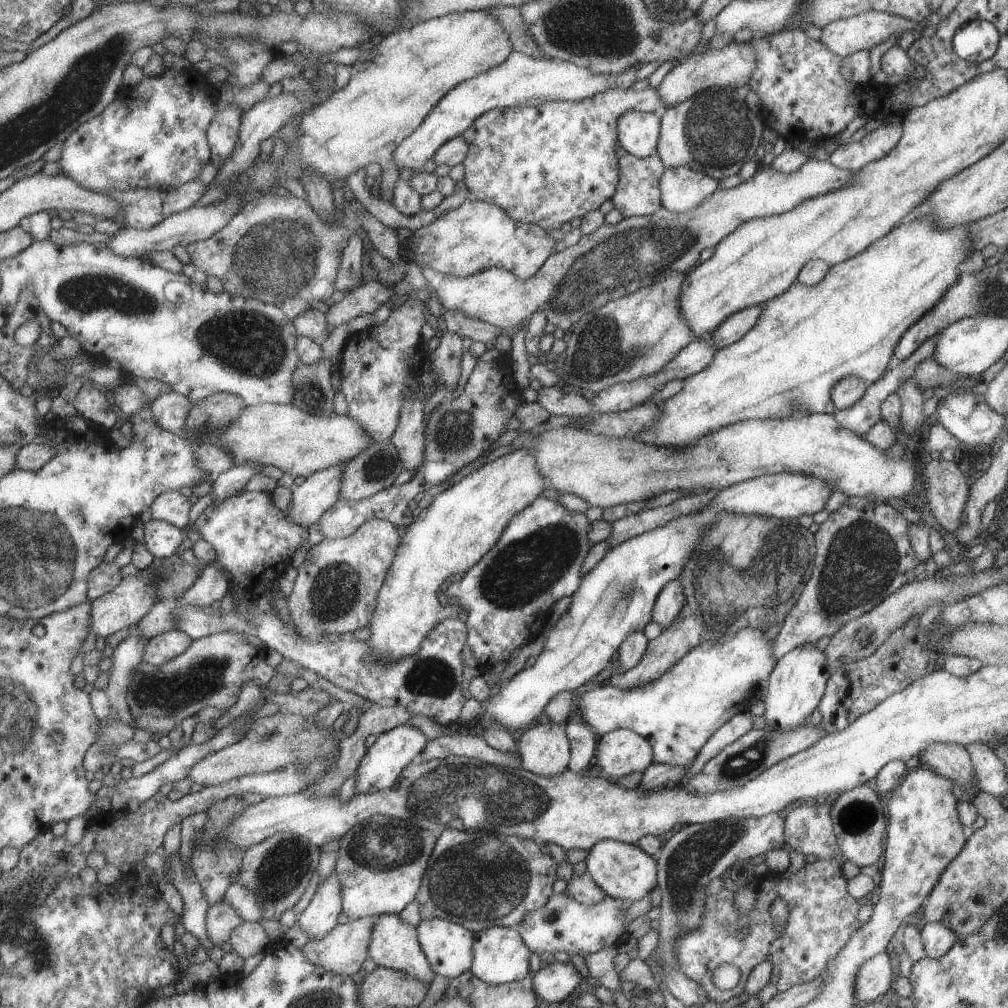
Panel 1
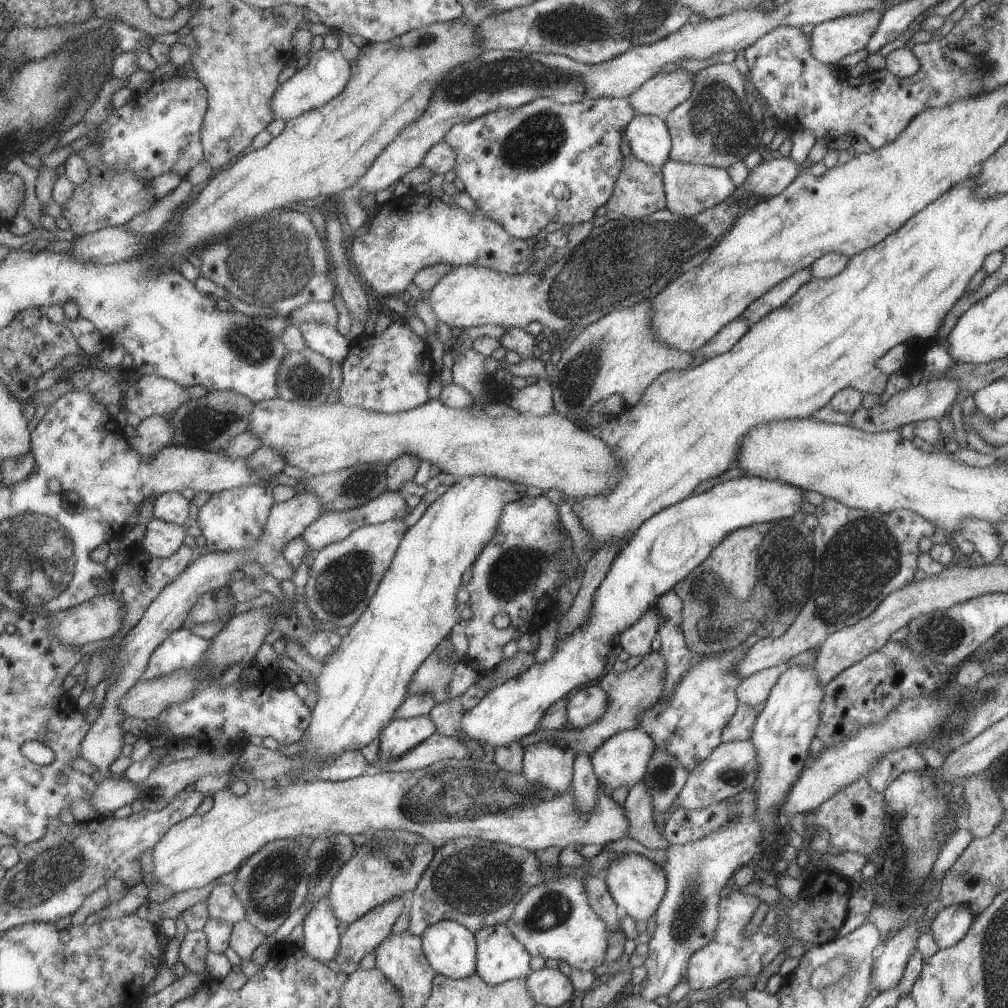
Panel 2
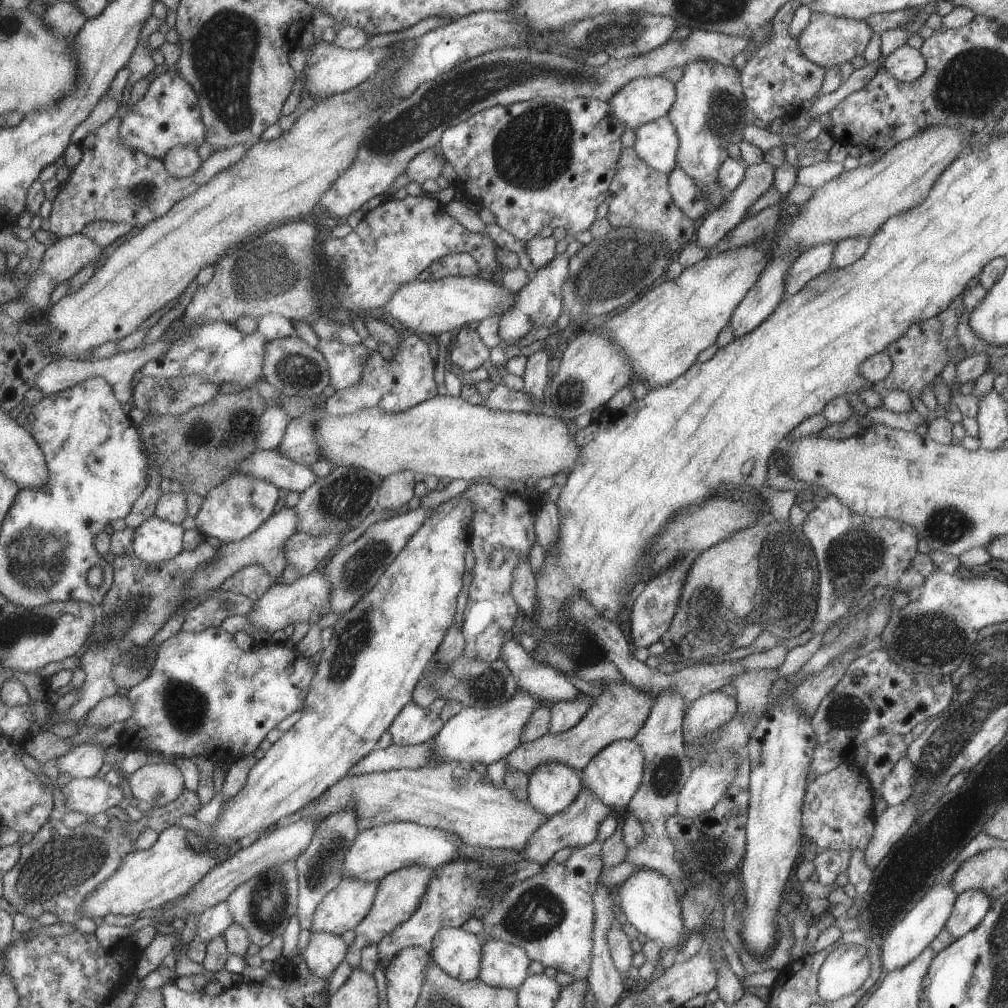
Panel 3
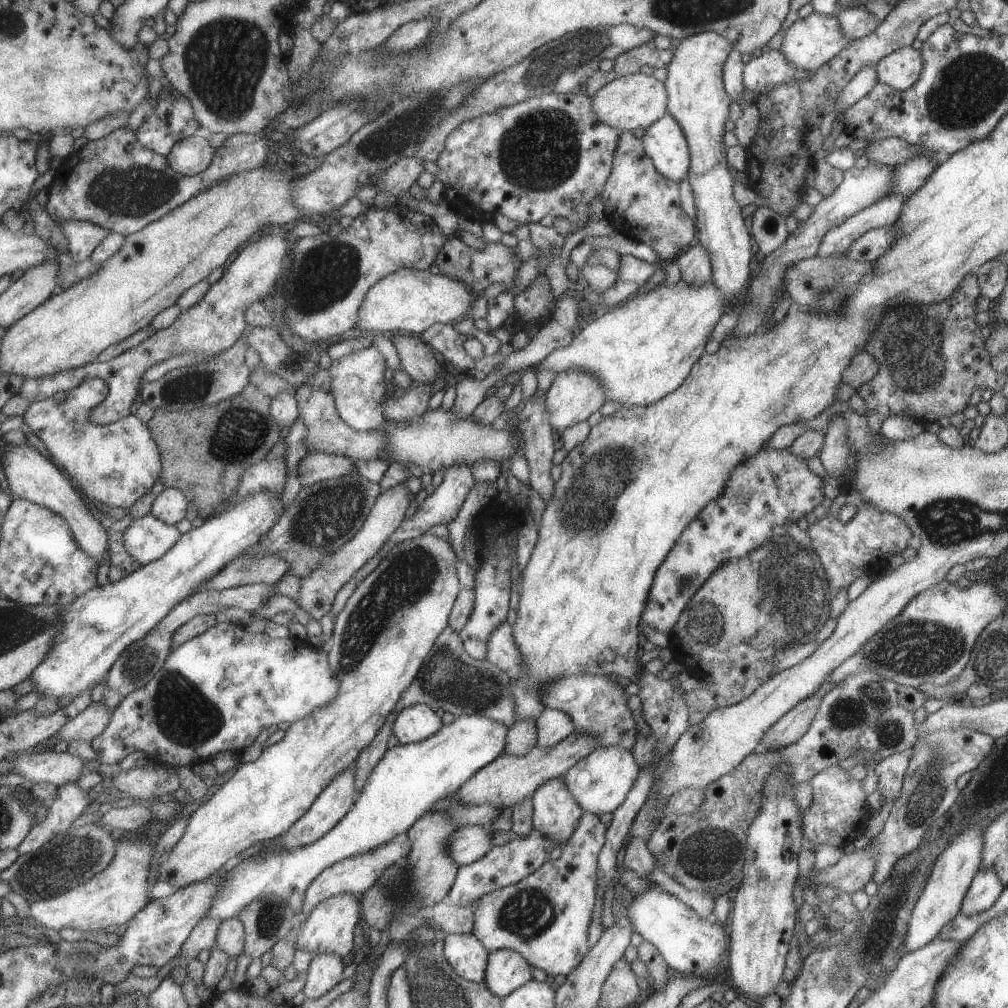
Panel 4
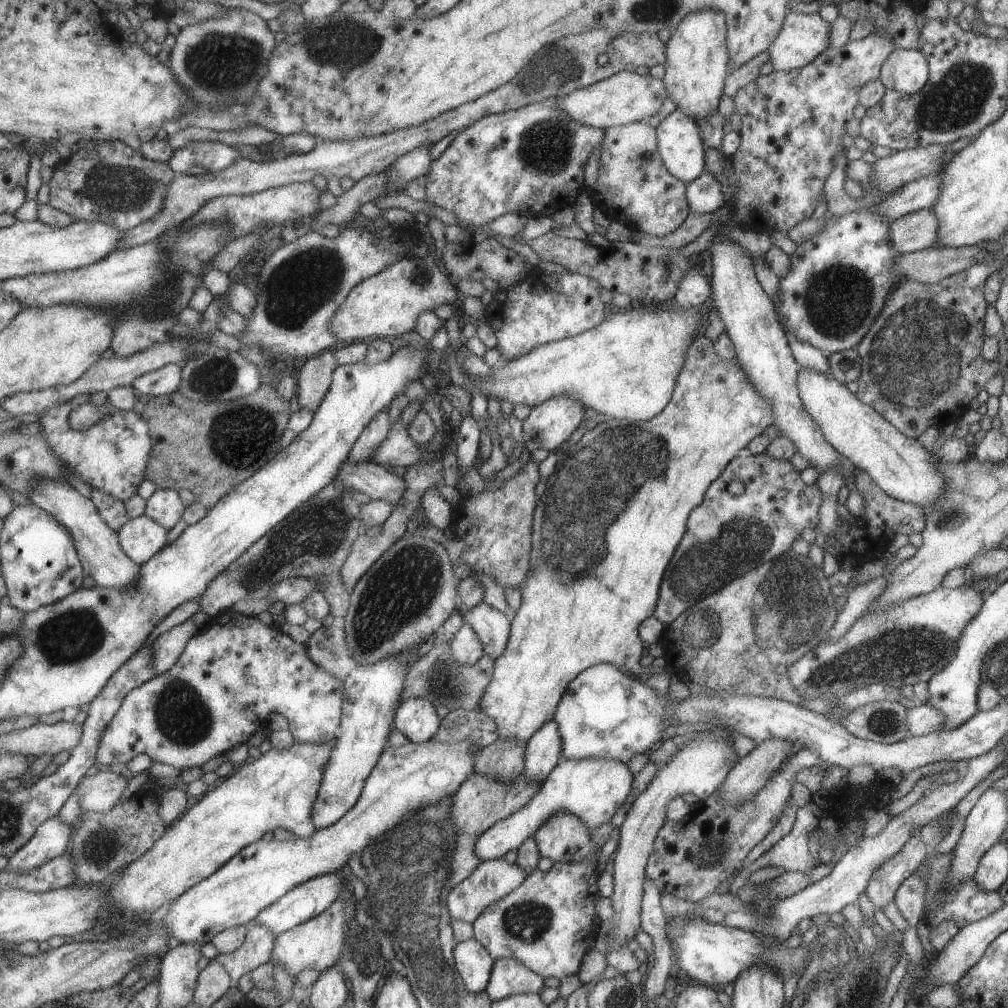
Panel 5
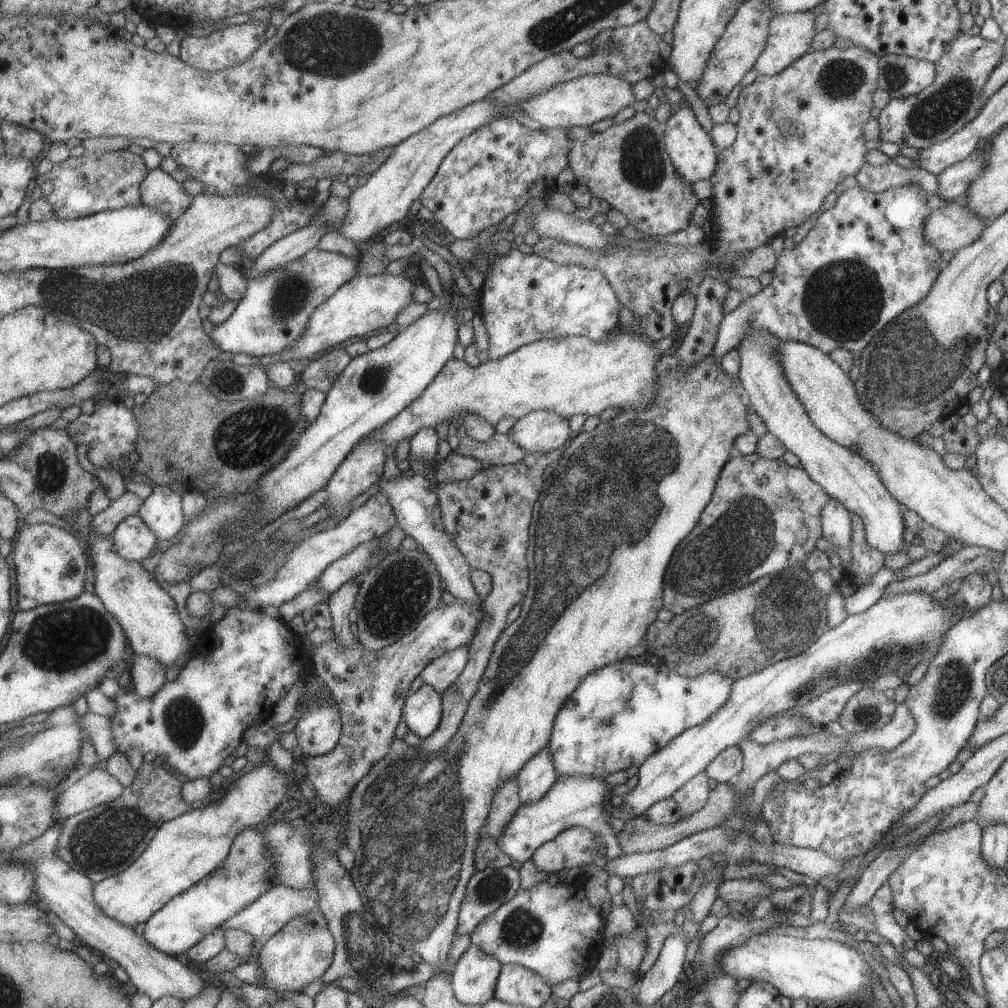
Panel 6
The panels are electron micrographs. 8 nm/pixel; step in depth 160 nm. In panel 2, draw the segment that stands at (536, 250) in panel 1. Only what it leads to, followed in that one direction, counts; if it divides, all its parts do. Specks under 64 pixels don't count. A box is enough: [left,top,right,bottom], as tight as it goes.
[348,193,536,299]

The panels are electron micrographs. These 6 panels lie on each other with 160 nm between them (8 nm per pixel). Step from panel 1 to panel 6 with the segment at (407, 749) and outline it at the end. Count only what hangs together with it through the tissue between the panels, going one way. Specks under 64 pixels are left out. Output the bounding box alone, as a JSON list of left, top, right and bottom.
[401,684,441,739]

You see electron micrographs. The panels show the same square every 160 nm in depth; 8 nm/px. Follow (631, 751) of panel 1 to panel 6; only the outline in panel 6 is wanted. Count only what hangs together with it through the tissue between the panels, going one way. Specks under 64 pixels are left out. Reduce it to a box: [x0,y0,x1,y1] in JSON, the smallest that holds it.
[496,777,624,863]

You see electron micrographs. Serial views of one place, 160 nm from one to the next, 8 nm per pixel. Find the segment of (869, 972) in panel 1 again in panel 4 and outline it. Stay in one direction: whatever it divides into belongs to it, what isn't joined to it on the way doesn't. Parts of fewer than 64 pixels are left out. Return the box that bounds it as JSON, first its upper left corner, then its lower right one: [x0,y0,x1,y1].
[903,825,984,953]

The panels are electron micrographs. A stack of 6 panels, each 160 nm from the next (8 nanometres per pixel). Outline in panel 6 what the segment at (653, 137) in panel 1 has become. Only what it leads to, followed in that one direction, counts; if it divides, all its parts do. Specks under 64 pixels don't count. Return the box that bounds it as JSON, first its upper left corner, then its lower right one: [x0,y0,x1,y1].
[662,105,717,184]

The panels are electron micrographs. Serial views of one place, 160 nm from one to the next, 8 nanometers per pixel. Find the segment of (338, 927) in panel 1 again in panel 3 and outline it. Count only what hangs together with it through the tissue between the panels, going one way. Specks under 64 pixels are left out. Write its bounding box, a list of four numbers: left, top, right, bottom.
[344,865,432,969]

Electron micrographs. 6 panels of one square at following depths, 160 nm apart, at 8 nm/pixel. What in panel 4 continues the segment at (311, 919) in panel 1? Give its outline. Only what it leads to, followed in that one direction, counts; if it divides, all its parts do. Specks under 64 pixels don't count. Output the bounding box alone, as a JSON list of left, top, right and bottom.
[301,953,346,998]

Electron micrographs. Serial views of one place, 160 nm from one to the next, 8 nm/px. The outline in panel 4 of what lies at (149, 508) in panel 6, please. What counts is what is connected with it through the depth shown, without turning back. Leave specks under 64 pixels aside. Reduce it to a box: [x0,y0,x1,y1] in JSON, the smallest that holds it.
[149,487,187,525]

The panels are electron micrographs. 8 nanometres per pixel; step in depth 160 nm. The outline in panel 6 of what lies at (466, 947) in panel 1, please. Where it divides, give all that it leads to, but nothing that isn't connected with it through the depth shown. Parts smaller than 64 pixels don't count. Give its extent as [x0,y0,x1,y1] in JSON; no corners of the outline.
[450,945,500,1005]

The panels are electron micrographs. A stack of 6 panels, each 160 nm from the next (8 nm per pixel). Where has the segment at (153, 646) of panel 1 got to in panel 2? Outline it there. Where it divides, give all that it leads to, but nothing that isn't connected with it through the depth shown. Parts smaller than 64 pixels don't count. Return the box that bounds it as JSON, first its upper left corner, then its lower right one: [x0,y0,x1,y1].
[140,627,208,679]

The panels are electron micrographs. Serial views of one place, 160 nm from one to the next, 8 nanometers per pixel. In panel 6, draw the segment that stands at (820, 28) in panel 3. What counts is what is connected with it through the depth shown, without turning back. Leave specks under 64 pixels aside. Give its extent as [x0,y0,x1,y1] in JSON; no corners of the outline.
[757,11,815,76]

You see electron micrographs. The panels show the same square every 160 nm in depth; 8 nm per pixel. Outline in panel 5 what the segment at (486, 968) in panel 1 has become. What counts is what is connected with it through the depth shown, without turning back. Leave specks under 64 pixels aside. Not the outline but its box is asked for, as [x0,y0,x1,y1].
[484,958,543,1001]

